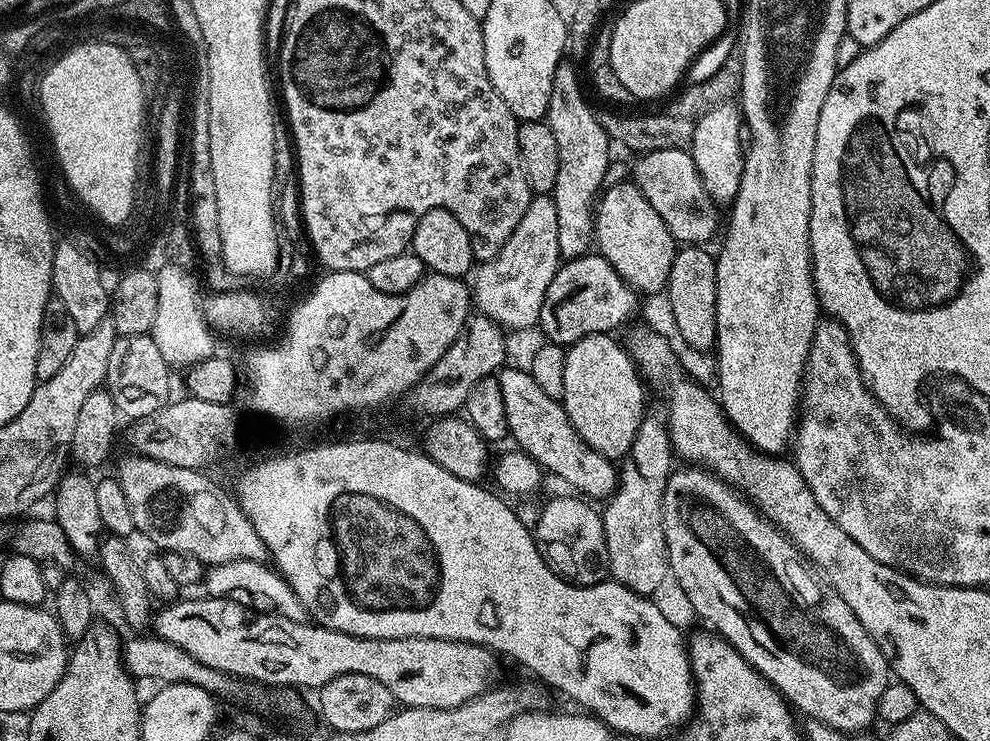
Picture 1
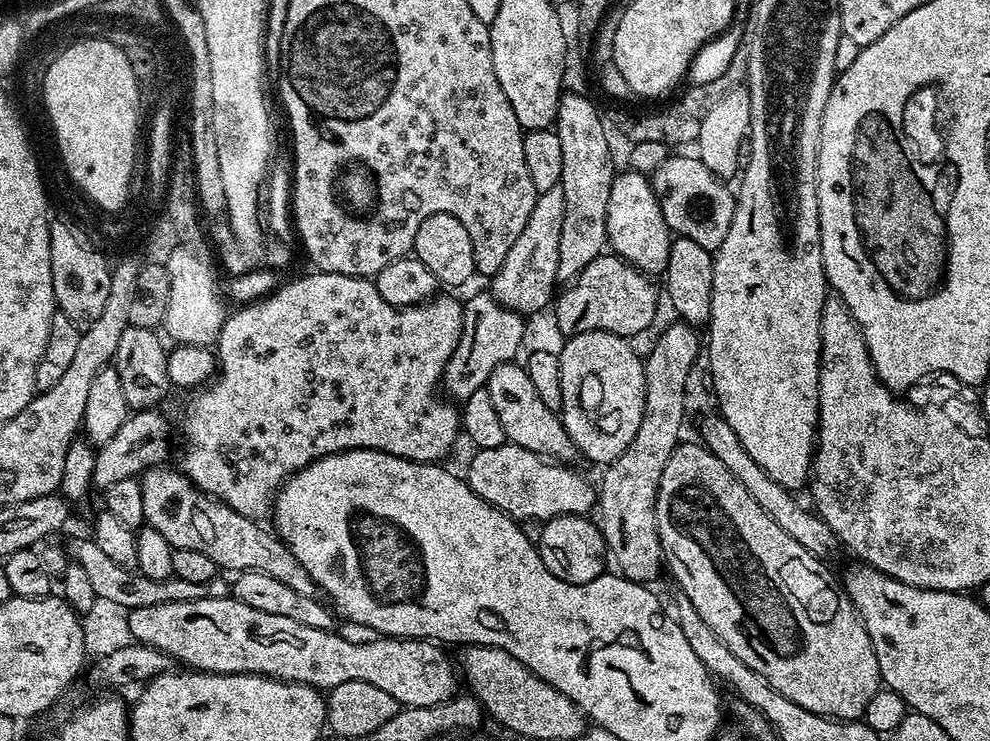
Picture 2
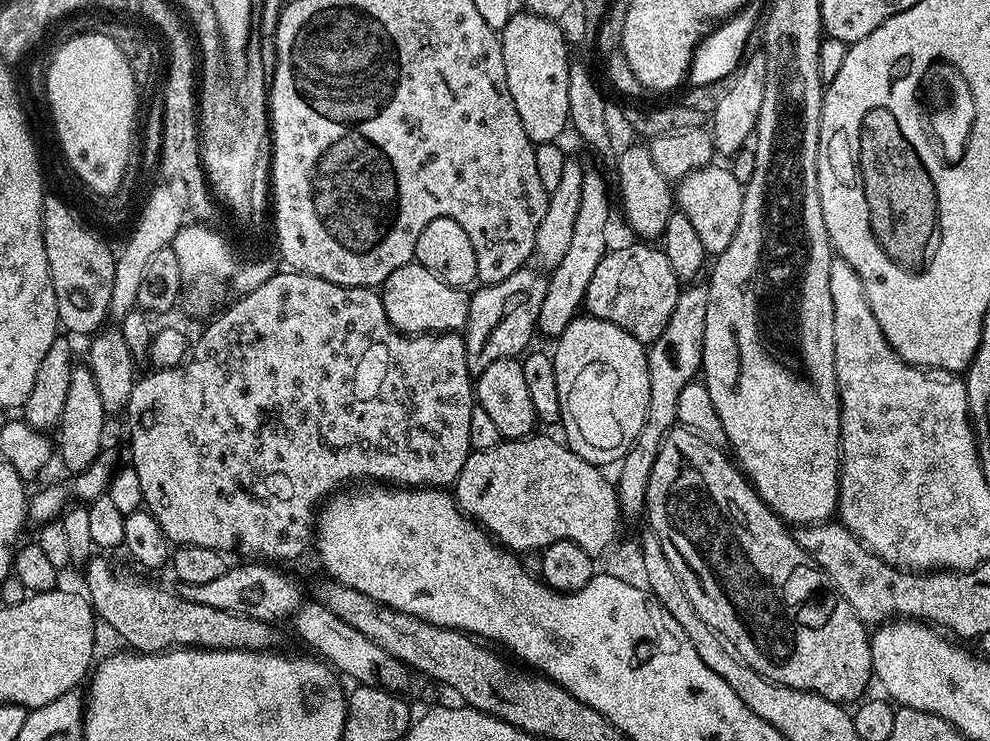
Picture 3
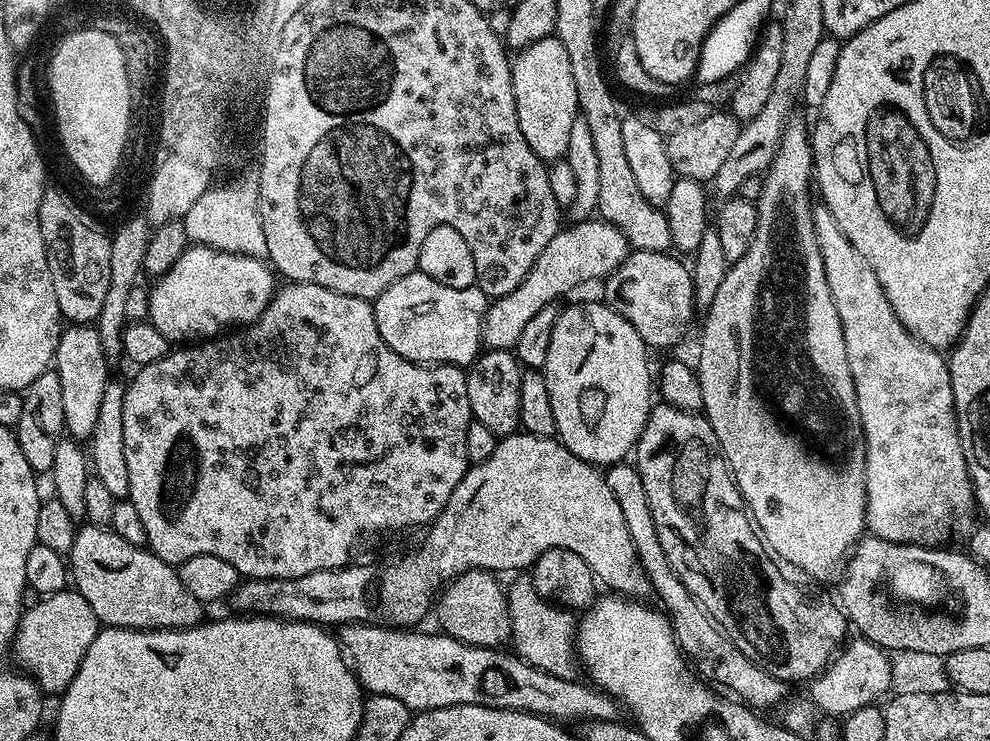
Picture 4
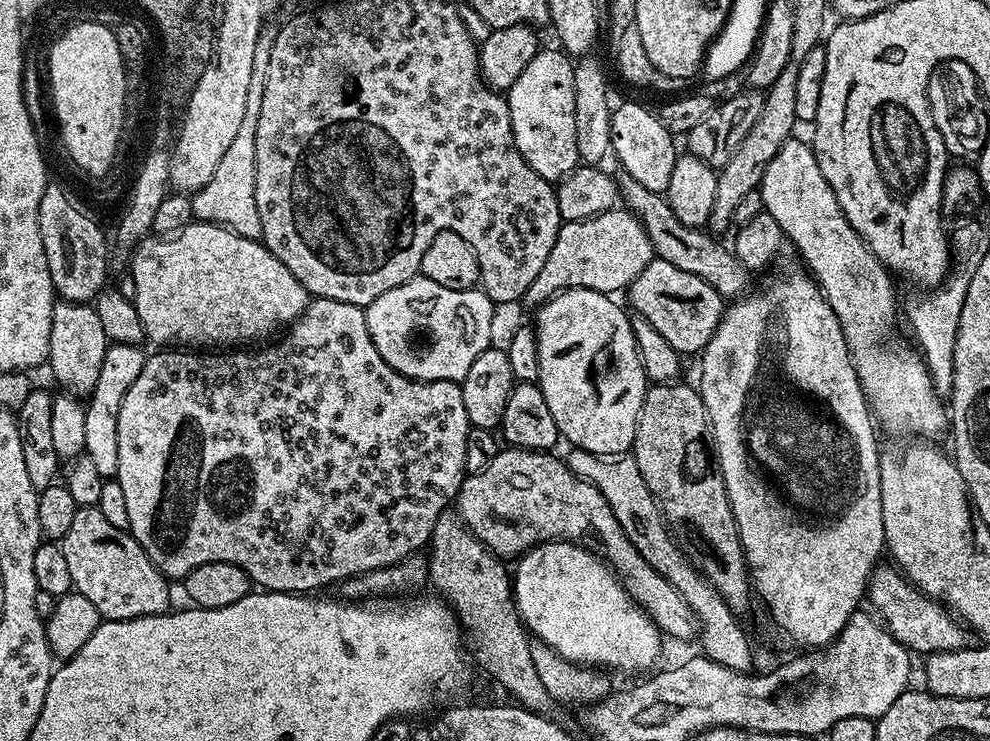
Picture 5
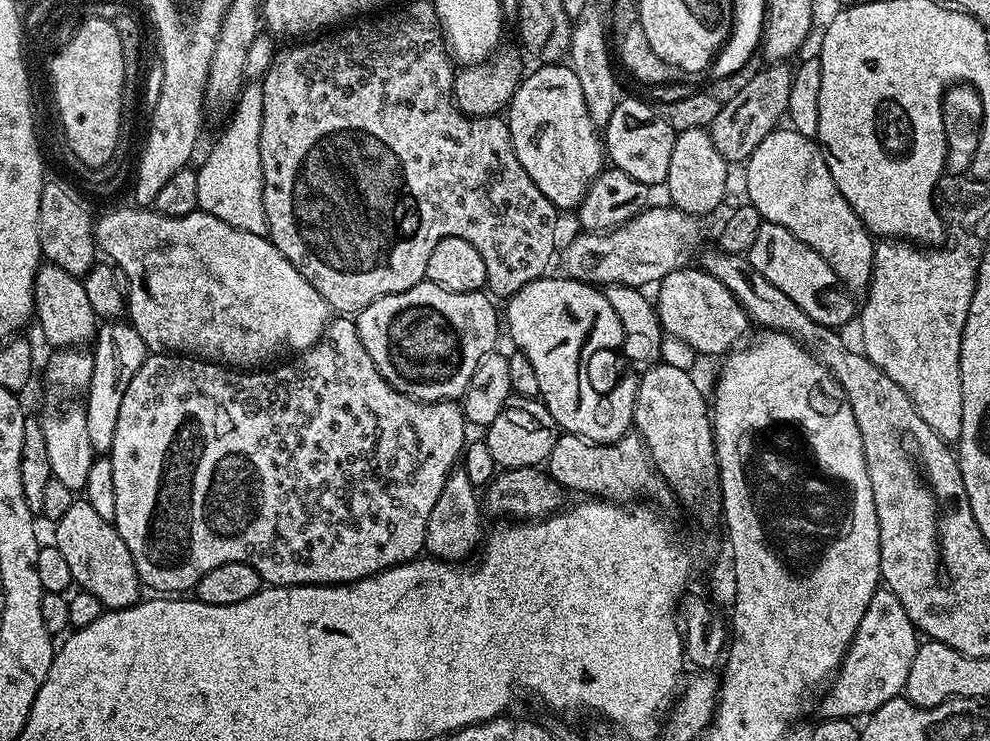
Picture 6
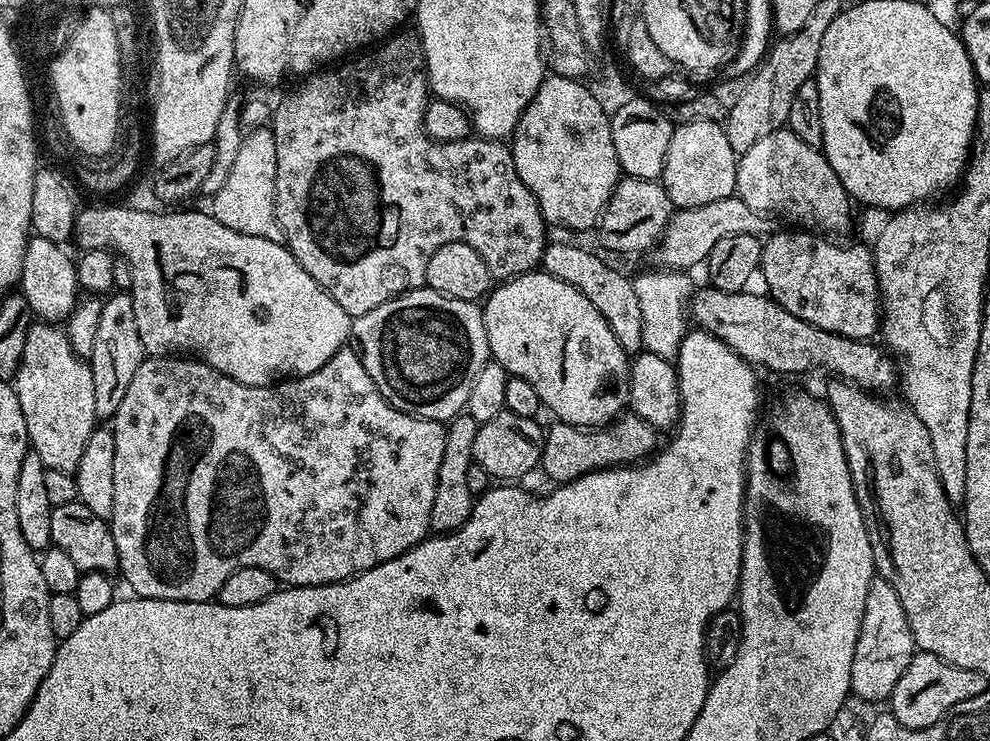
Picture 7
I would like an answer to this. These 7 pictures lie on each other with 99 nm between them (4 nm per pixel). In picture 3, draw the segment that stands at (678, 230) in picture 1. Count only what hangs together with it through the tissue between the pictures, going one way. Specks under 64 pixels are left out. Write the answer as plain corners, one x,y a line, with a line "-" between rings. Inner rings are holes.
719,163
707,164
705,168
686,174
674,188
674,204
690,223
698,238
702,238
702,246
709,257
721,256
734,242
734,234
738,230
738,218
742,218
742,198
744,184
728,168
719,168

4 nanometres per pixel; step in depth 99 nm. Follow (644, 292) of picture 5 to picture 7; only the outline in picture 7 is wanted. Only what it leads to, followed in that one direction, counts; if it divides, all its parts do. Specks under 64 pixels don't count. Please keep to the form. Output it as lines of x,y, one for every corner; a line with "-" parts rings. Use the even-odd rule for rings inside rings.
711,286
697,287
690,301
690,316
696,319
697,329
717,336
730,350
734,350
743,360
753,366
765,364
776,372
808,372
811,368
825,368
832,372
833,377
847,380
857,388
865,390
884,390
880,388
897,387
898,368
893,357
883,347
866,340
851,340
833,332
822,330
818,326
810,326
810,322
802,322
802,318
794,318
781,304
776,303
771,296
745,290
743,292
727,292

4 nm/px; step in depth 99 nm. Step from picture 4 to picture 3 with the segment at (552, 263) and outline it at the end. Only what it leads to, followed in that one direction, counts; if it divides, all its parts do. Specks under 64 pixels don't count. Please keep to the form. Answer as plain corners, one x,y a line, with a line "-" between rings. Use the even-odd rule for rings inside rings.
525,266
502,282
475,289
476,296
474,292
468,305
468,322
462,332
469,372
476,366
482,370
482,366
490,366
499,360
511,360
529,351
528,343
532,340
532,332
534,336
537,331
536,319
542,310
542,298
546,298
547,285
543,271

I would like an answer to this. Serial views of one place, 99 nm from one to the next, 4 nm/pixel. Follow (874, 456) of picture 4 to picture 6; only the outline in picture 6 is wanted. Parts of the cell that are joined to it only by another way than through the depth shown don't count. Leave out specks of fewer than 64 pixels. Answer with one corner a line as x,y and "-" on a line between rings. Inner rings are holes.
790,126
777,127
758,142
754,154
748,156
746,167
746,200
756,207
761,221
786,226
794,238
806,242
826,258
830,270
834,270
845,288
863,293
872,280
874,237
858,214
854,214
850,202
842,198
842,190
838,190
838,182
834,182
815,139
798,134

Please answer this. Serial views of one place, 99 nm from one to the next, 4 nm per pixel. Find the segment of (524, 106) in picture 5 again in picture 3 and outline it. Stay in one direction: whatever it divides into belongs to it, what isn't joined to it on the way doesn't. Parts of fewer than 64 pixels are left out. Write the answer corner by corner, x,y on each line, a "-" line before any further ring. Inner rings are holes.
527,10
513,11
510,22
499,29
502,58
506,62
506,82
510,86
510,98
514,98
514,110
526,126
526,134
533,144
551,144
559,141
564,127
569,127
568,103
568,44
564,41
561,25
546,17
535,16

